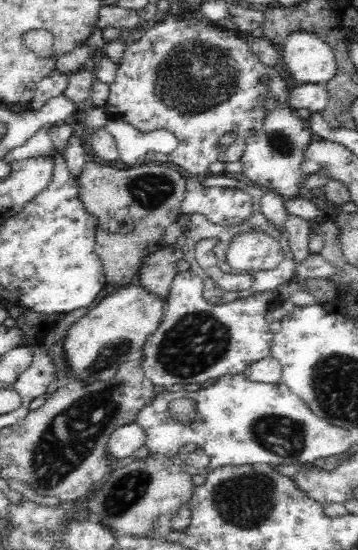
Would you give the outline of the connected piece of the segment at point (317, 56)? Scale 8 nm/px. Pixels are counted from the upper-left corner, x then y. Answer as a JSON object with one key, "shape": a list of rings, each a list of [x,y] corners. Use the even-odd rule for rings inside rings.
{"shape":[[[292,32],[280,48],[286,68],[297,82],[323,85],[337,74],[332,45],[314,32]]]}

